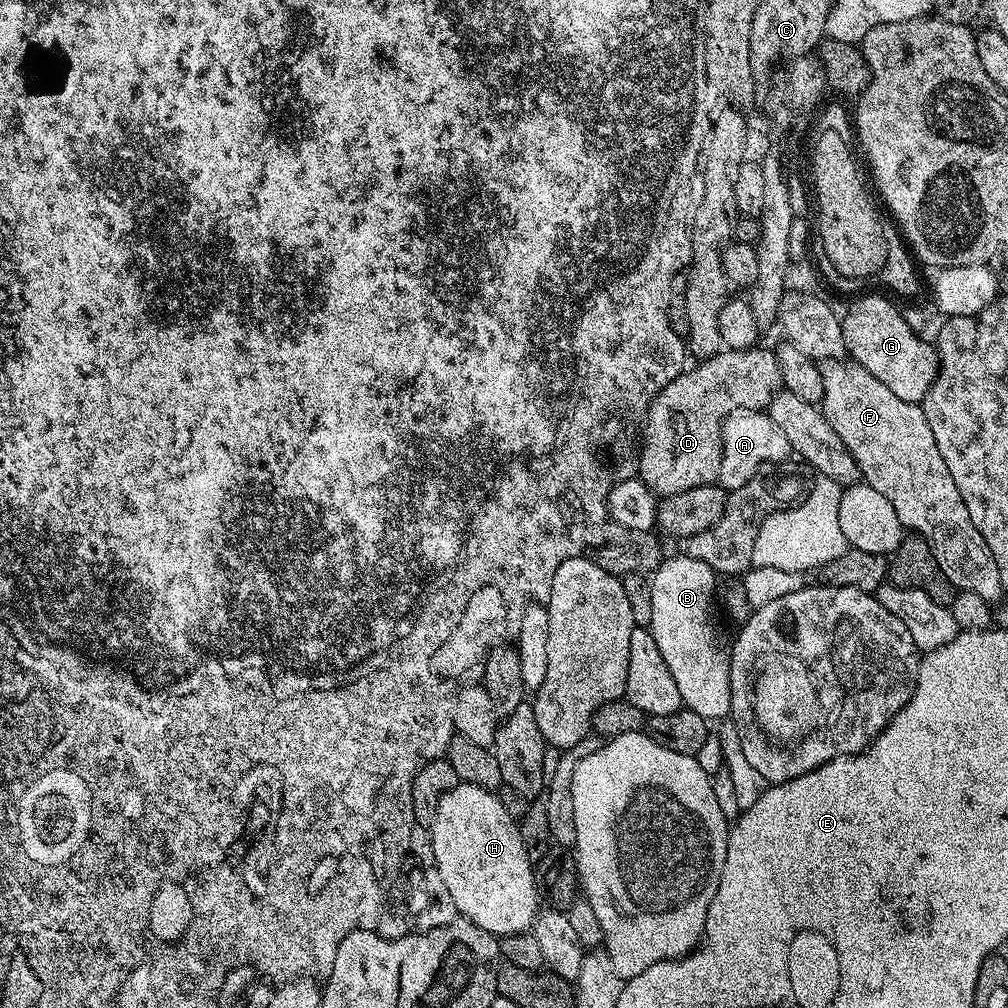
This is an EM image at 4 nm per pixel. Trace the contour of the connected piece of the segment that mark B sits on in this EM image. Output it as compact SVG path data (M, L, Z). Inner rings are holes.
M683 554L665 557L651 579L653 613L649 632L678 685L683 705L709 722L725 719L732 708L729 658L731 653L718 642L712 622L712 602L717 573L706 562Z

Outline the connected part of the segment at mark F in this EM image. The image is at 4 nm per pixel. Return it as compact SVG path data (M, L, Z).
M828 362L823 365L822 411L830 426L834 426L834 434L838 434L842 442L846 442L846 450L850 450L863 483L874 486L874 490L878 490L878 494L882 494L882 498L886 498L886 502L894 506L894 514L898 514L898 522L905 530L922 537L928 543L934 554L934 562L938 562L942 574L950 578L956 589L978 594L987 602L1001 599L1005 593L1002 590L1002 578L998 578L998 562L994 562L994 554L990 554L986 538L978 534L978 526L970 522L970 510L966 510L966 502L962 502L962 494L958 494L958 486L954 486L954 477L934 442L934 430L930 430L930 422L926 422L923 407L920 404L902 402L902 398L897 398L861 364L848 364Z

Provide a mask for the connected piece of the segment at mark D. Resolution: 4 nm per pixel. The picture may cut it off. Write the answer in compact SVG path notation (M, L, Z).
M753 346L747 351L721 350L717 352L715 356L711 356L710 359L699 361L699 363L695 365L697 368L689 367L687 370L681 372L678 378L674 378L674 382L670 382L654 397L654 399L652 399L652 405L648 407L646 423L642 428L642 447L638 452L638 476L651 492L656 493L657 497L663 498L666 496L673 496L674 494L682 494L682 490L694 490L694 486L717 483L720 478L722 430L724 429L724 420L726 417L728 417L731 412L759 412L767 409L768 405L772 402L773 395L781 391L780 366L776 361L775 351L768 349L767 352L766 349L760 347L761 346Z

